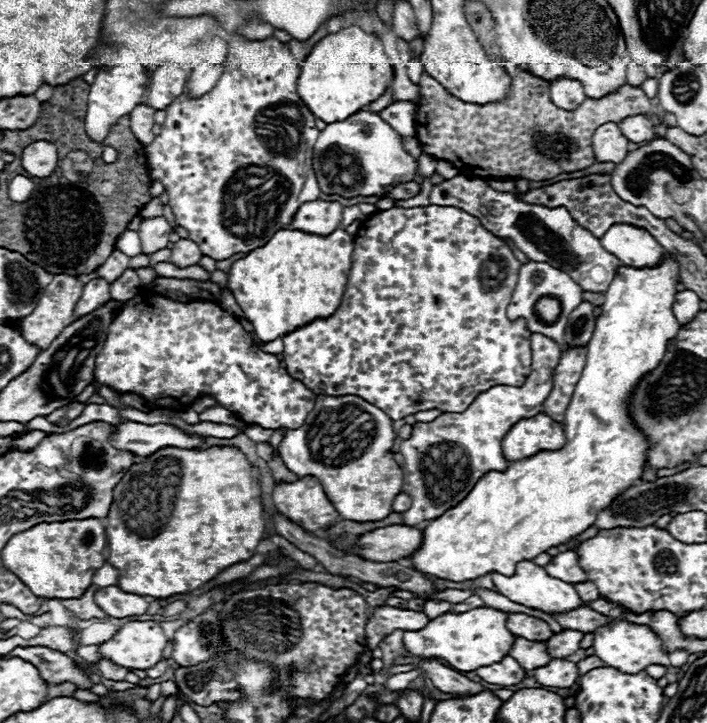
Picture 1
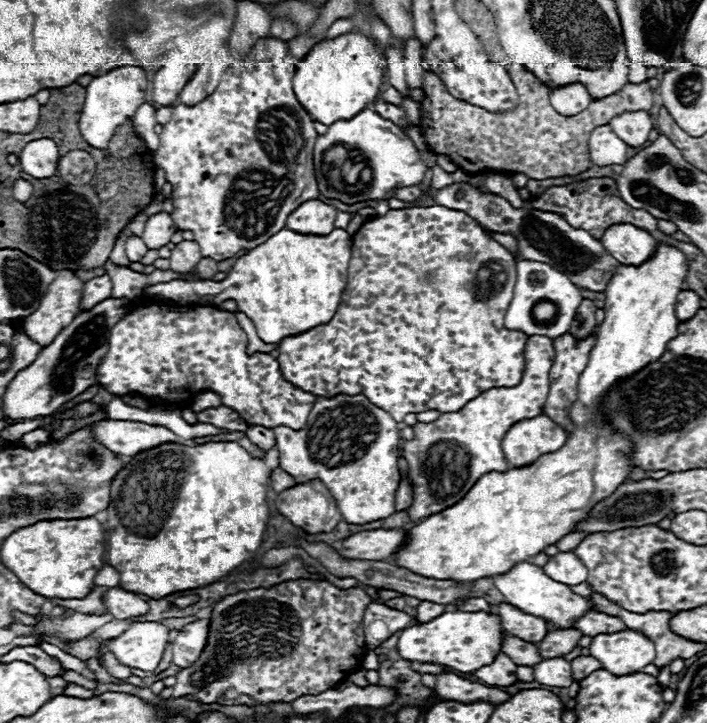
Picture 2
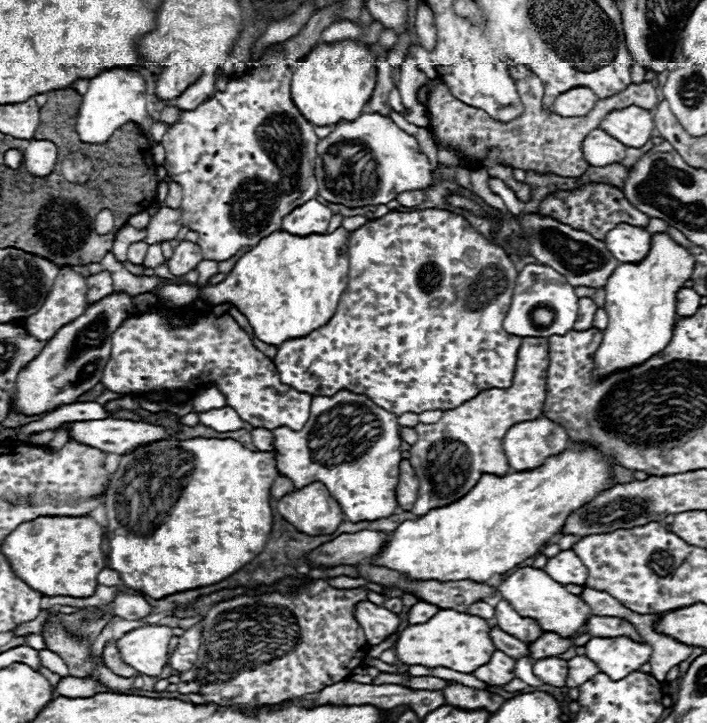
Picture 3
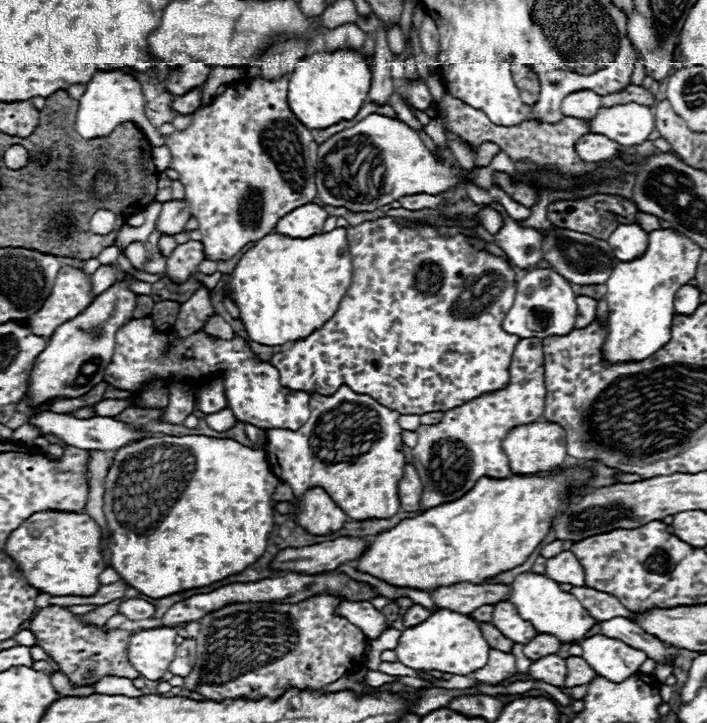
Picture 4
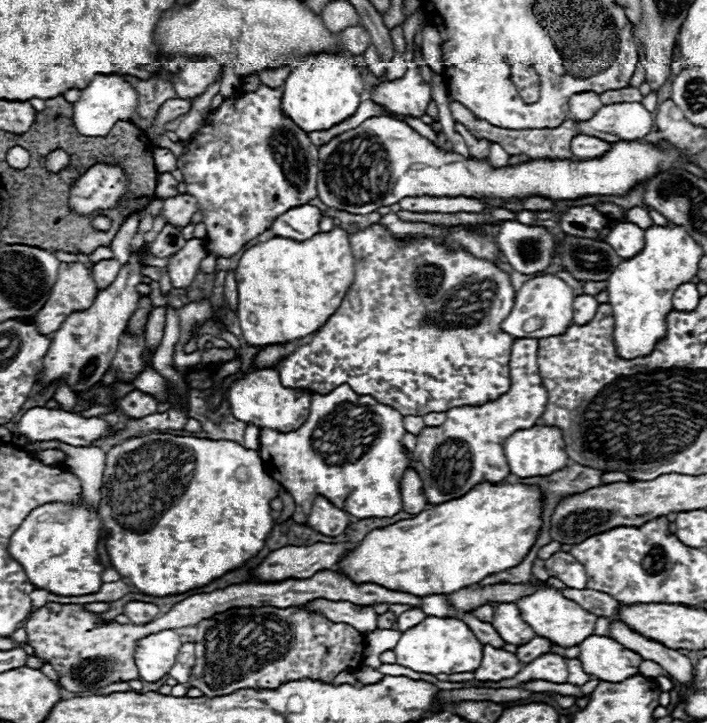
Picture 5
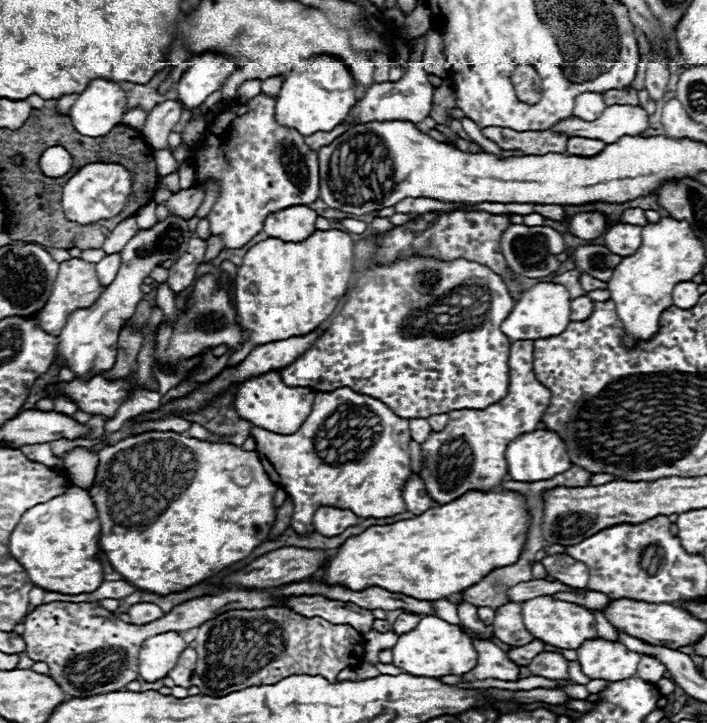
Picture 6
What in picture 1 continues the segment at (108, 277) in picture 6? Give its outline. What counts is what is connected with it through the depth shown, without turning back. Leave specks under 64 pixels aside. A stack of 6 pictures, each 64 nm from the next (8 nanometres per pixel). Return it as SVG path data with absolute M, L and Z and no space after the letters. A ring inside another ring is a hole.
M98 278L98 280L88 282L82 290L82 296L80 296L76 308L74 308L74 320L102 308L108 300L110 300L110 284L106 280Z

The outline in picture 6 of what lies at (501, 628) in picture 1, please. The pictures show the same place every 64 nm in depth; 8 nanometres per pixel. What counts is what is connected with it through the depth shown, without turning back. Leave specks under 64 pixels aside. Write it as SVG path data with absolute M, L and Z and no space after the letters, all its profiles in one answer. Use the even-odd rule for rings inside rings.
M424 616L414 630L398 638L396 646L392 648L392 654L394 654L392 664L414 676L438 678L446 674L466 674L478 662L478 652L472 640L474 638L468 636L460 626L448 624L446 620L440 620L436 616Z

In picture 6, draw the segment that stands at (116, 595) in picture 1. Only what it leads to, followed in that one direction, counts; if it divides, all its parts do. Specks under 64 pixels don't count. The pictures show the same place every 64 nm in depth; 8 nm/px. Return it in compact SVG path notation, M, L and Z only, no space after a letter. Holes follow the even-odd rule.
M138 602L130 606L128 616L132 618L132 624L148 624L150 620L158 620L158 616L164 616L164 612L150 602Z

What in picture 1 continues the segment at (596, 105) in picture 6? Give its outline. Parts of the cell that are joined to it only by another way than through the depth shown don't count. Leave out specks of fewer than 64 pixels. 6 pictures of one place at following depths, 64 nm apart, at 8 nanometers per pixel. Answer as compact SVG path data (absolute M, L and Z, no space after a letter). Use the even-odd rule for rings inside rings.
M562 76L562 78L556 78L550 82L550 98L560 108L578 108L578 104L582 104L582 100L586 100L586 94L578 80Z

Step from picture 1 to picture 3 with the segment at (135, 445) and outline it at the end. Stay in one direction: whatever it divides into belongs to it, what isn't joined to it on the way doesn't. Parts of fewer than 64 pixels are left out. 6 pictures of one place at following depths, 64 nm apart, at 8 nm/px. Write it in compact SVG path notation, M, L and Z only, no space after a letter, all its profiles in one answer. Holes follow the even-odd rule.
M104 418L104 420L86 420L86 422L72 422L70 438L102 448L104 452L112 454L126 454L136 450L138 446L152 444L158 440L172 438L162 426L146 424L146 422L132 422L132 420L116 420L116 418Z

